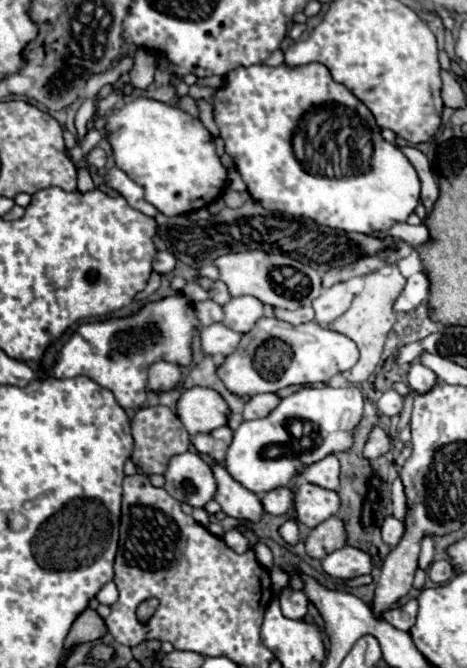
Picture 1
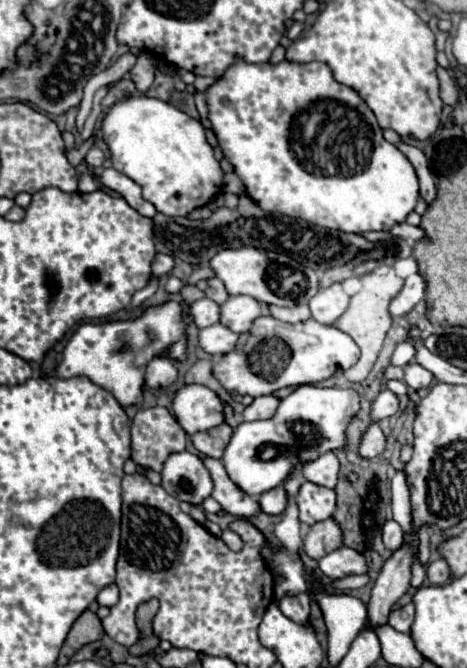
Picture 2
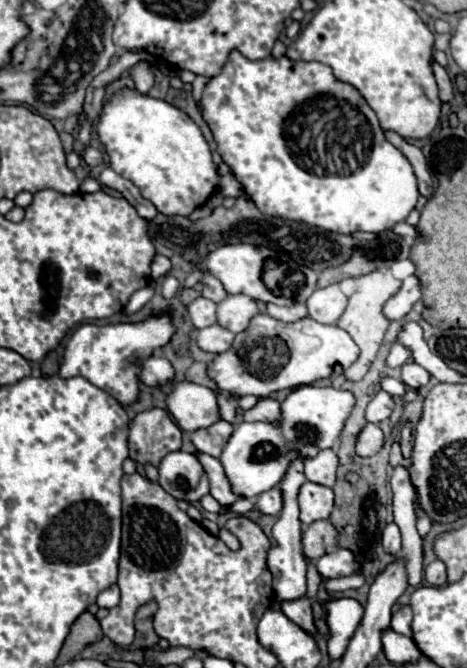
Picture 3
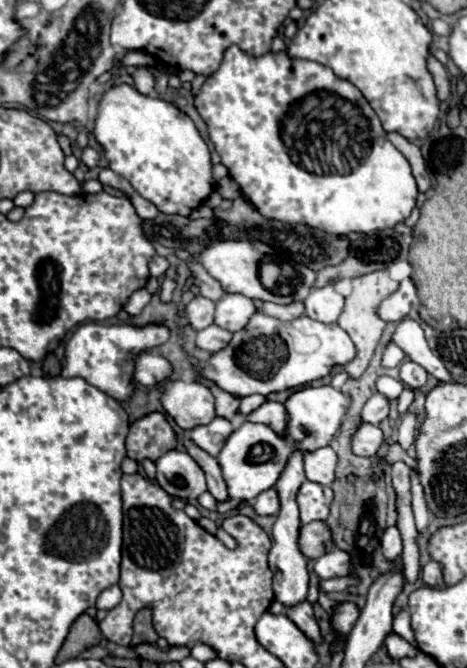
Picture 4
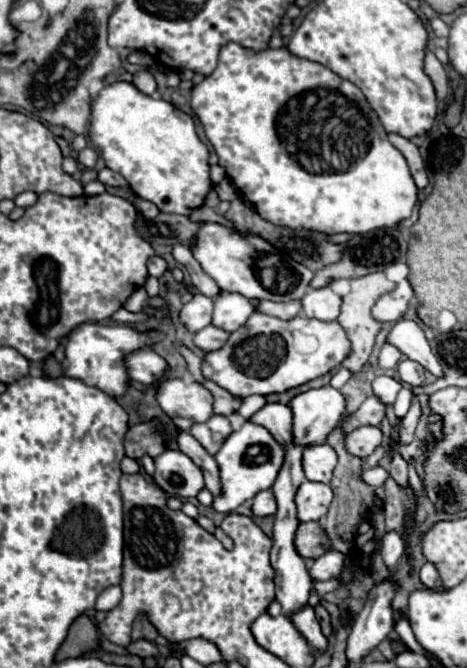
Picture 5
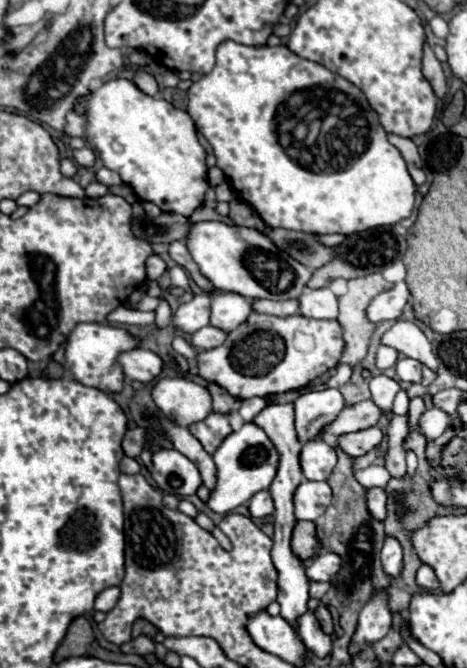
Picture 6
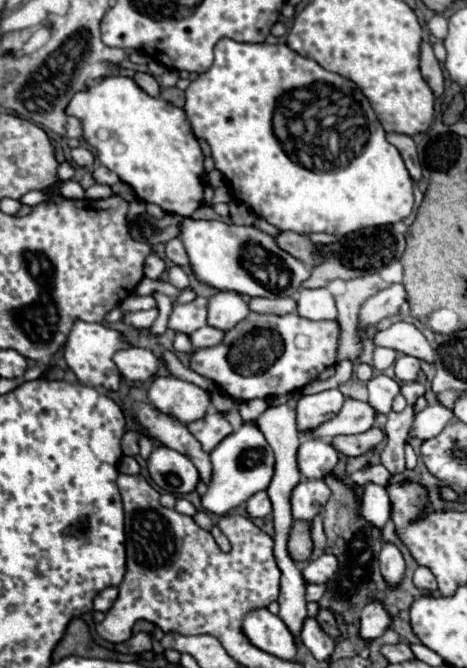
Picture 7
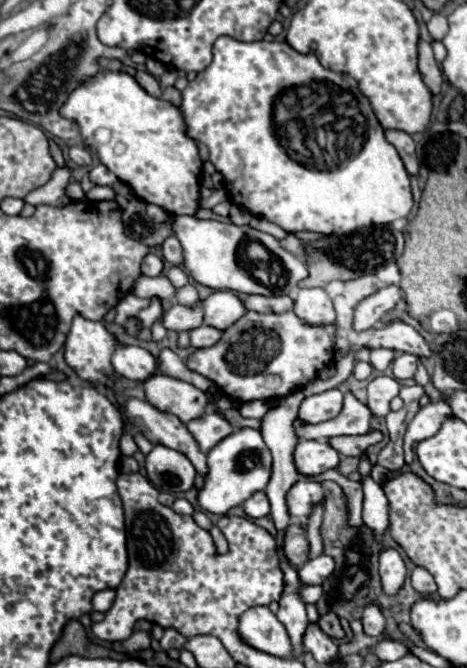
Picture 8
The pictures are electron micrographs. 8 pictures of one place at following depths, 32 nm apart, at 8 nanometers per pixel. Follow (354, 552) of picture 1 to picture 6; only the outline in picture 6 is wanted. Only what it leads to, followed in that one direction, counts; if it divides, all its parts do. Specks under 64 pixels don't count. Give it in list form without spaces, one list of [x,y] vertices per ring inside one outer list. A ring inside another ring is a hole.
[[[322,552],[306,568],[306,576],[312,582],[328,582],[328,580],[332,580],[332,576],[338,574],[340,566],[342,566],[342,560],[340,560],[340,556],[336,556],[336,552]]]

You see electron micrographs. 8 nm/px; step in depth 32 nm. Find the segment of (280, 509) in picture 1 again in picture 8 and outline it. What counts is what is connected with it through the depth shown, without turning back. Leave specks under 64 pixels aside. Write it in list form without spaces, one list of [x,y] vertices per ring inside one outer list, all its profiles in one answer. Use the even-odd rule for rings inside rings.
[[[256,492],[254,496],[250,496],[250,498],[244,502],[244,512],[246,512],[250,518],[268,516],[268,514],[270,514],[270,504],[268,504],[268,498],[266,498],[266,492]]]

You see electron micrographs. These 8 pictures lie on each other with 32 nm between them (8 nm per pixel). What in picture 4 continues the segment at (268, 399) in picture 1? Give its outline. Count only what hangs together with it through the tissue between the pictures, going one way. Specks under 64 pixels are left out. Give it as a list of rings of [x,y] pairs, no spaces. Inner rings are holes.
[[[266,400],[256,410],[246,414],[246,420],[248,422],[262,422],[262,424],[268,424],[270,428],[276,428],[276,432],[284,432],[284,420],[286,420],[284,406],[280,402]]]

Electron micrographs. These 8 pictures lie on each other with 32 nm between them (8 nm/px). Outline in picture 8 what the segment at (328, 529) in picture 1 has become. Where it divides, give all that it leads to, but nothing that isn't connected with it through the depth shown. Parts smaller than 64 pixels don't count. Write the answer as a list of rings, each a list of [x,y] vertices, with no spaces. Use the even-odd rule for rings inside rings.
[[[290,524],[286,530],[286,538],[284,538],[284,552],[288,556],[288,560],[294,566],[302,566],[308,560],[308,538],[306,538],[306,528],[302,524]]]

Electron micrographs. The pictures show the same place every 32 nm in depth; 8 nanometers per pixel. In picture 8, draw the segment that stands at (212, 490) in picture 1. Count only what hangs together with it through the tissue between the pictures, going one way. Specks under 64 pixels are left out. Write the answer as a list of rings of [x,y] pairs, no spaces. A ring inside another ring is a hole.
[[[156,444],[152,452],[146,456],[146,472],[150,482],[162,492],[188,492],[196,480],[196,468],[192,462],[172,450]]]

